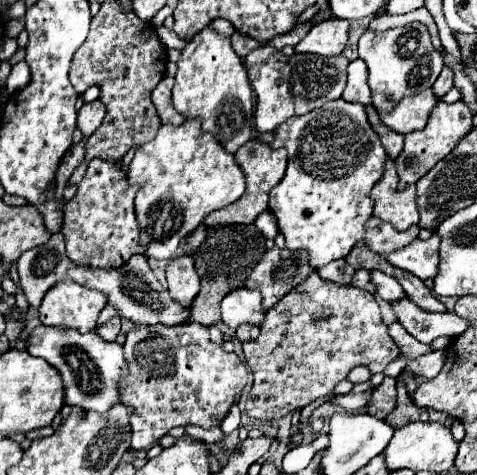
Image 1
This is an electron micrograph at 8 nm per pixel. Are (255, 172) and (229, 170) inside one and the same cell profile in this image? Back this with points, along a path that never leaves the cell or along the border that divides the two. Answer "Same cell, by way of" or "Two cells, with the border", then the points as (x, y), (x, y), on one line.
Two cells, with the border (205, 222), (205, 218), (212, 211), (223, 209), (235, 203), (246, 192), (244, 170), (238, 165), (235, 154)

